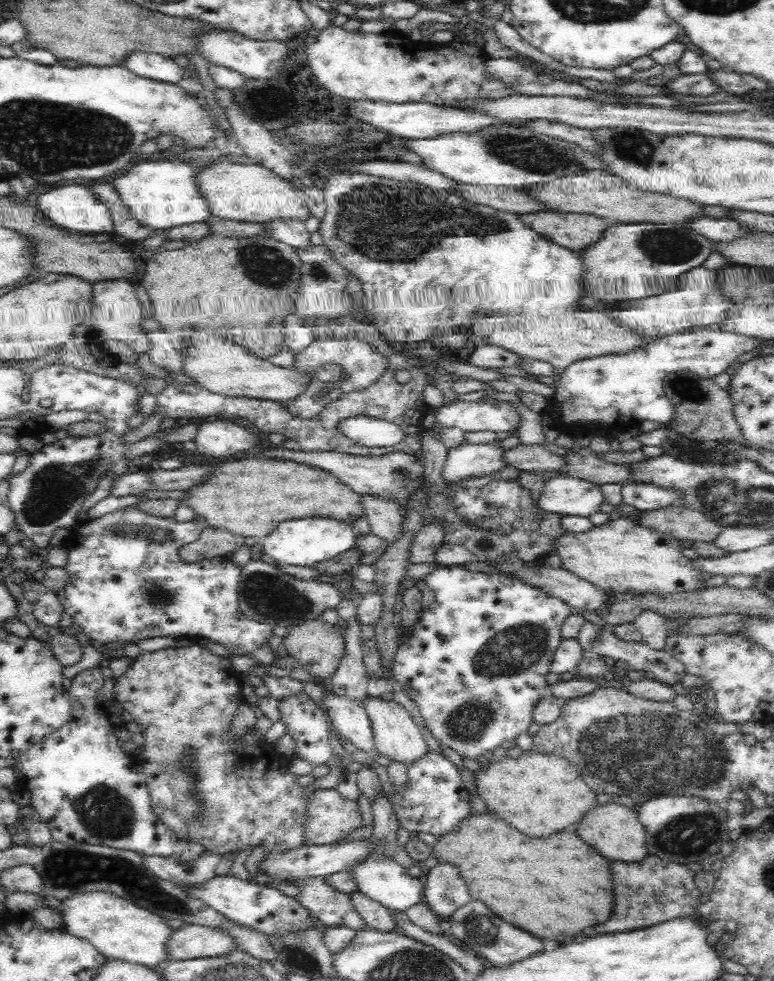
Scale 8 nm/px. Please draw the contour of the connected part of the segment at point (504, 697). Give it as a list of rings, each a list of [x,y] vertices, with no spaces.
[[[461,566],[436,567],[424,580],[432,588],[435,600],[424,608],[421,613],[421,620],[417,623],[415,630],[410,636],[400,640],[399,652],[394,662],[392,677],[398,681],[412,700],[420,706],[420,714],[424,716],[426,726],[432,730],[438,742],[452,748],[458,755],[476,756],[486,750],[494,751],[494,748],[505,740],[516,739],[520,732],[524,732],[531,724],[532,707],[540,697],[549,692],[549,685],[545,677],[549,671],[549,662],[553,661],[554,652],[558,648],[562,637],[560,637],[560,626],[566,616],[572,614],[571,608],[560,598],[545,594],[545,591],[530,583],[518,582],[509,575],[499,573],[473,572],[463,569]]]

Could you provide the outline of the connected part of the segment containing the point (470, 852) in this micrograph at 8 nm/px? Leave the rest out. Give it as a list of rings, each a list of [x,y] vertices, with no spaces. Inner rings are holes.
[[[488,810],[472,813],[452,830],[440,834],[431,848],[431,856],[437,864],[447,862],[457,870],[458,876],[467,884],[471,900],[480,900],[496,916],[504,916],[506,922],[530,934],[546,936],[558,942],[564,936],[572,936],[590,926],[602,924],[612,912],[608,864],[604,858],[600,858],[600,854],[592,850],[593,847],[571,830],[550,833],[540,838],[524,836],[502,820],[502,817]]]

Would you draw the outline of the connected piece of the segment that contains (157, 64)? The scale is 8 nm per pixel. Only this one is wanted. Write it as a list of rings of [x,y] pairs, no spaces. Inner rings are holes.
[[[130,51],[120,66],[138,75],[140,78],[154,79],[156,82],[176,84],[183,74],[182,68],[163,54]]]

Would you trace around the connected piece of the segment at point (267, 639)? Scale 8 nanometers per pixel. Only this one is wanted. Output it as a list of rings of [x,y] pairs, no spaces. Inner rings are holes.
[[[131,505],[124,510],[105,514],[102,518],[80,522],[70,530],[63,543],[67,549],[67,560],[63,567],[68,571],[68,584],[57,597],[63,604],[65,616],[69,615],[72,622],[78,625],[96,646],[120,641],[132,644],[133,640],[144,638],[204,636],[225,646],[231,653],[244,655],[244,652],[252,652],[276,640],[270,624],[246,619],[244,615],[240,622],[236,622],[232,616],[236,610],[240,610],[236,602],[240,566],[232,564],[228,556],[206,558],[194,563],[187,563],[180,557],[179,550],[196,542],[206,527],[206,522],[197,516],[191,521],[178,523],[173,517],[146,516],[144,511],[136,510]],[[126,526],[160,528],[159,530],[172,532],[172,540],[168,538],[164,542],[150,542],[144,533],[124,535],[114,530]]]

